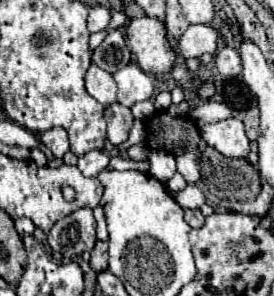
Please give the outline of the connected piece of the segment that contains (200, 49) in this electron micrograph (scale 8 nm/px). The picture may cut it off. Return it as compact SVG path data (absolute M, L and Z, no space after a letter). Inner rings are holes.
M190 25L178 41L180 53L188 57L200 57L204 53L216 53L218 31L212 25Z

